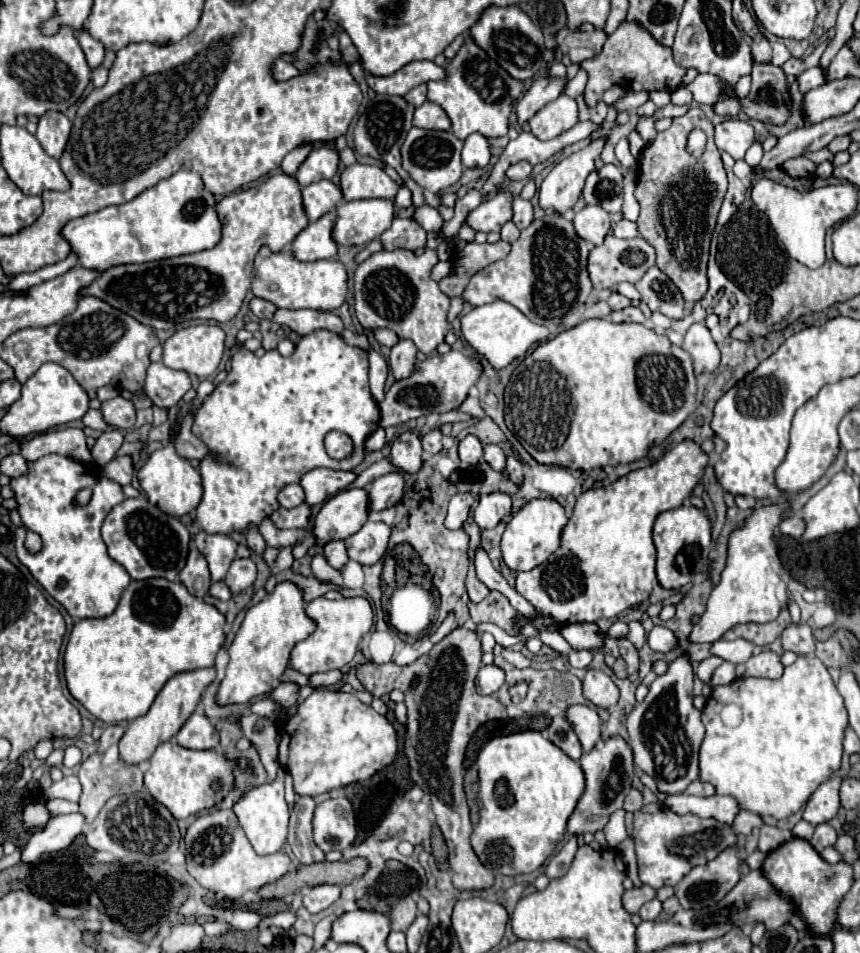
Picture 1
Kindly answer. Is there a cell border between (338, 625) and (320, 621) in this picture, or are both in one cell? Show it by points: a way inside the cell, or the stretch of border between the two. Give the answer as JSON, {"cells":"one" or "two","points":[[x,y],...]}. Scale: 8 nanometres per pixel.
{"cells":"one","points":[[329,624]]}

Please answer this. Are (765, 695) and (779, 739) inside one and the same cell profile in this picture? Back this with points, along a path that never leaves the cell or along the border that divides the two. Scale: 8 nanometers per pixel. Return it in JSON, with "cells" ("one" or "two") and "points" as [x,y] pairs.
{"cells":"one","points":[[771,719]]}

